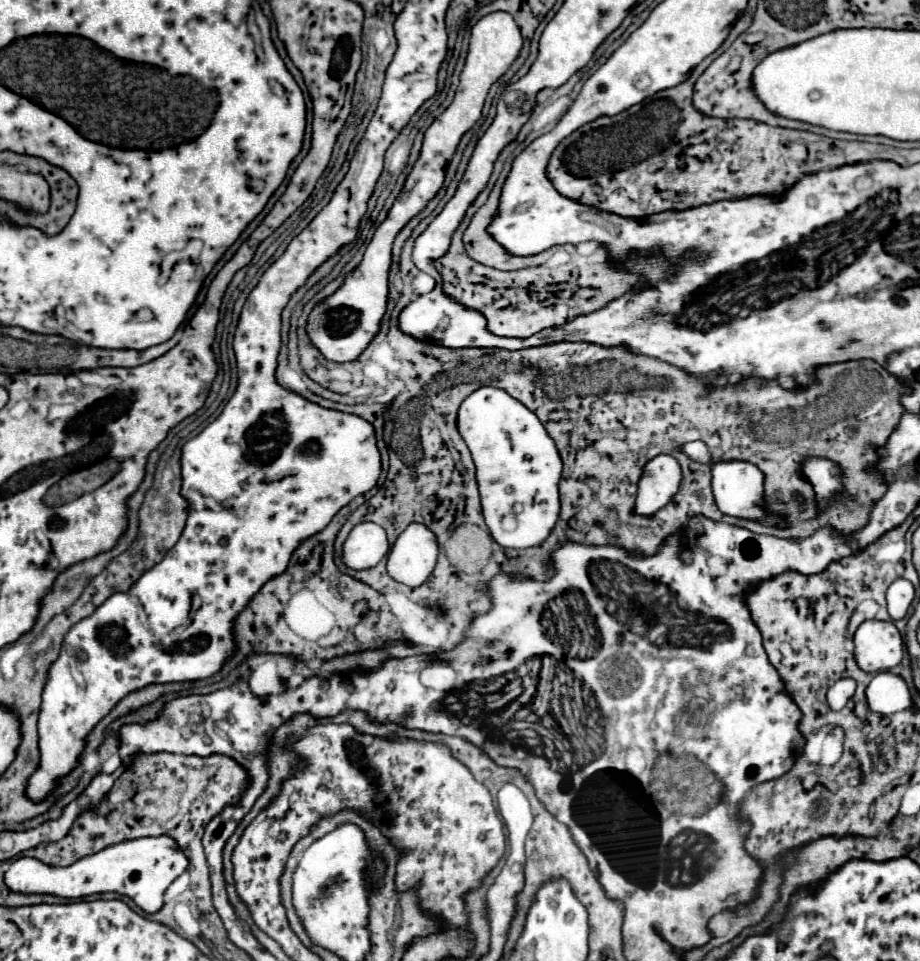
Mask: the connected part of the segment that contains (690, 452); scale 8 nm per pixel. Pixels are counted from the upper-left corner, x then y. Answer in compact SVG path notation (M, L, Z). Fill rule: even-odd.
M692 441L692 443L684 443L682 445L682 451L692 459L692 461L700 461L700 463L704 463L704 459L708 459L708 447L706 447L706 443L702 443L702 441Z

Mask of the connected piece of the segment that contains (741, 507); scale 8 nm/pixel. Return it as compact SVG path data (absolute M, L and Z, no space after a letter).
M726 461L726 463L712 465L712 489L714 489L716 505L722 513L754 519L764 525L784 525L782 517L766 515L764 501L762 501L762 481L764 481L764 475L758 471L758 467L746 461Z

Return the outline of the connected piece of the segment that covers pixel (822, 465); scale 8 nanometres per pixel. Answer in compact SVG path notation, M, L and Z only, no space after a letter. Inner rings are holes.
M806 459L802 473L814 485L820 507L826 505L832 493L842 489L840 467L828 459Z

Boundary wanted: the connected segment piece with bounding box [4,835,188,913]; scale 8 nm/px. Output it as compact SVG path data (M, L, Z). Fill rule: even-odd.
M168 835L157 837L142 837L142 839L130 839L128 843L112 845L92 855L84 857L70 867L52 867L46 863L40 863L32 857L14 859L4 875L4 883L10 891L16 893L44 893L44 895L58 895L58 897L88 897L96 893L120 893L128 895L142 911L156 913L162 909L164 891L171 883L186 871L186 857L182 857L180 847L176 847L176 841ZM178 855L178 857L174 857Z

